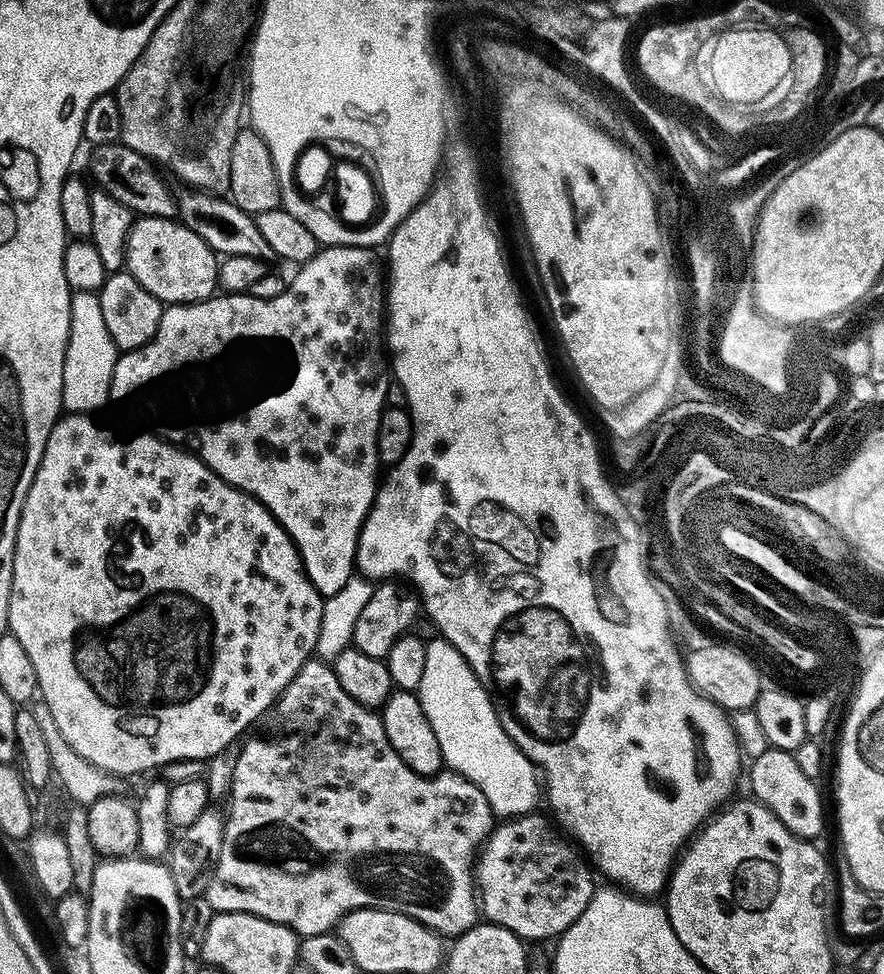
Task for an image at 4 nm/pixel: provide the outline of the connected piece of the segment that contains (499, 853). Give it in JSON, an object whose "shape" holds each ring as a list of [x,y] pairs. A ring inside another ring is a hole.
{"shape":[[[536,815],[497,823],[474,865],[483,919],[510,930],[525,942],[560,937],[586,910],[594,891],[593,869],[581,849],[547,815]]]}

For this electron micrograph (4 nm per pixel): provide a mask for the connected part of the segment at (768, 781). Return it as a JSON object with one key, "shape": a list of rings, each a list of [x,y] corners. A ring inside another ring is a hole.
{"shape":[[[769,746],[761,756],[751,761],[752,769],[748,780],[752,783],[751,795],[764,804],[789,828],[795,836],[803,840],[815,841],[816,836],[824,832],[824,804],[820,801],[820,792],[816,780],[806,778],[798,766],[795,755]]]}

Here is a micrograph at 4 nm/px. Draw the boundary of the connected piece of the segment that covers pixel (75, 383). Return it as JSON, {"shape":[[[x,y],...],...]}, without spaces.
{"shape":[[[77,291],[72,297],[70,334],[62,370],[62,398],[69,413],[96,414],[104,403],[109,403],[110,382],[117,355],[116,343],[110,338],[110,330],[106,330],[106,321],[102,318],[99,295]]]}

